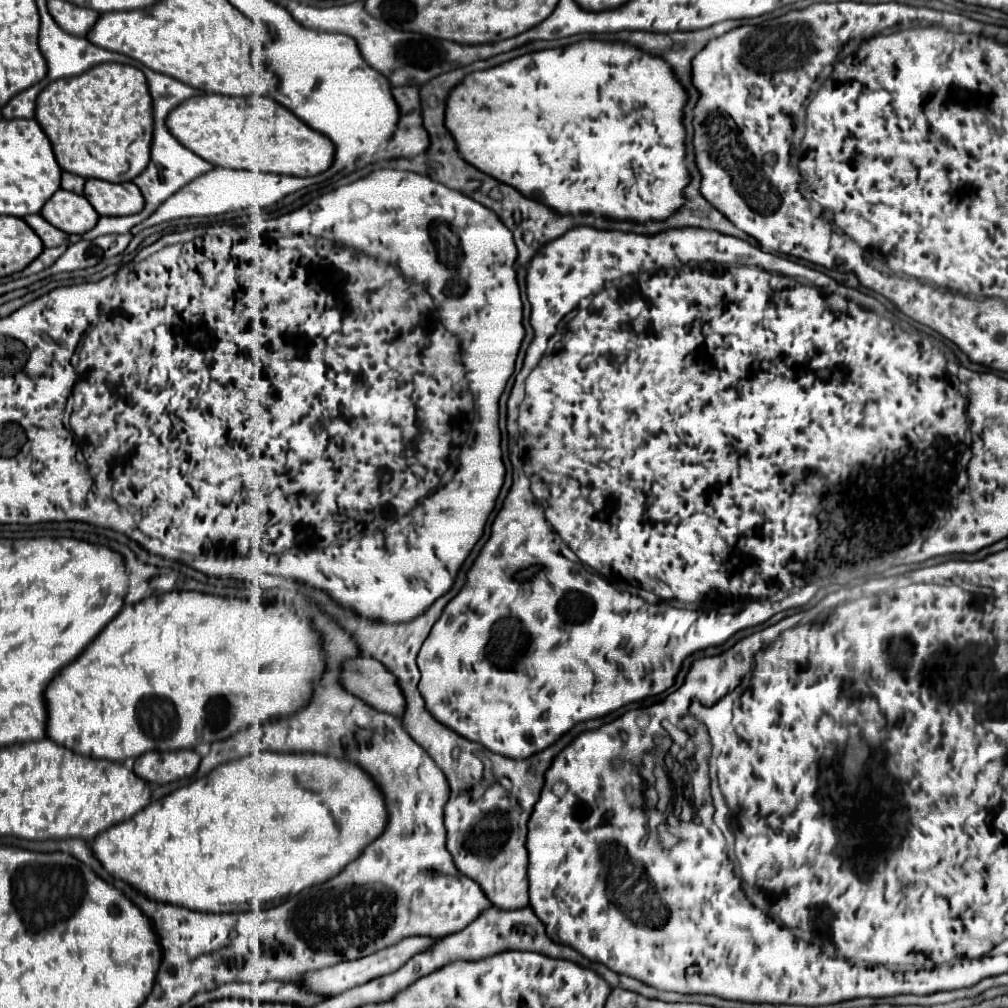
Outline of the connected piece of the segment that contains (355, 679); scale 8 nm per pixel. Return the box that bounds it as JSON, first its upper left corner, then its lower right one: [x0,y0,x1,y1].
[342,656,406,718]

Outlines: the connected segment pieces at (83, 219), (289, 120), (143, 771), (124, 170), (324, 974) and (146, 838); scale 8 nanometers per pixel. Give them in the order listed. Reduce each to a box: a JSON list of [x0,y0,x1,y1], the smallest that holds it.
[[40,188,100,234],[168,96,334,176],[134,750,200,784],[36,62,154,182],[304,936,436,996],[94,752,386,912]]

